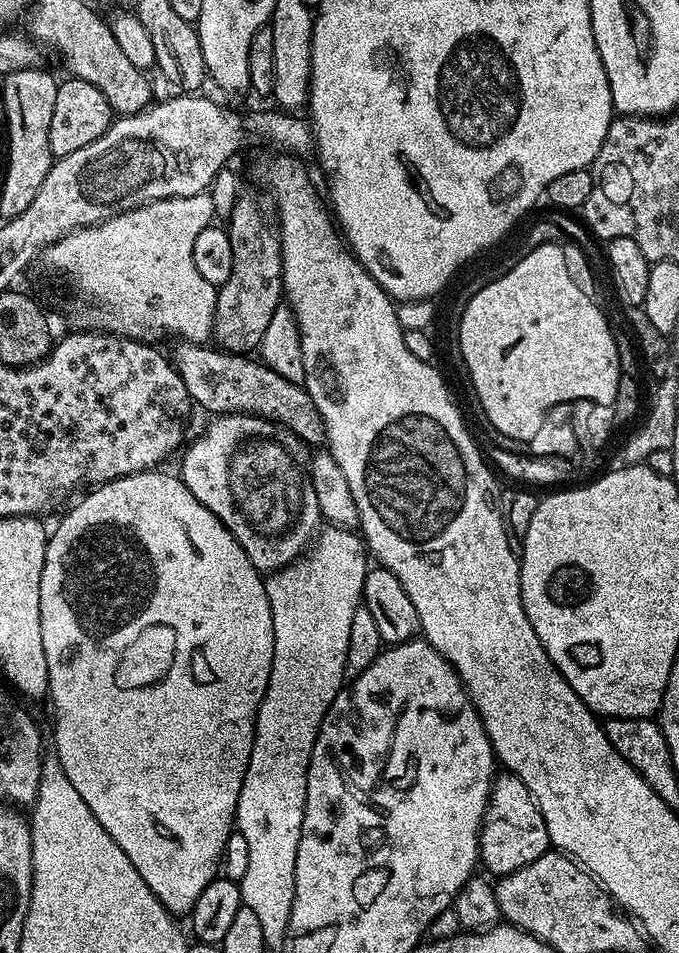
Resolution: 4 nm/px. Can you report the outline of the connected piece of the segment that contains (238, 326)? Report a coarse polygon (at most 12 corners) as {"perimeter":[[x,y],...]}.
{"perimeter":[[259,198],[226,221],[234,270],[216,293],[223,351],[259,349],[282,304],[281,239]]}

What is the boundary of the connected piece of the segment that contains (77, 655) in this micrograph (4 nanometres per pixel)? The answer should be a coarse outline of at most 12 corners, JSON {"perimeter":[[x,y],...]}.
{"perimeter":[[161,470],[40,583],[56,757],[173,914],[217,879],[265,577]]}

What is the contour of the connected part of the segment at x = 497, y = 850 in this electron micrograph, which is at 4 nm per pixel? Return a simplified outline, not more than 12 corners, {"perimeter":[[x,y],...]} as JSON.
{"perimeter":[[497,775],[480,858],[493,877],[542,858],[550,845],[536,799]]}

